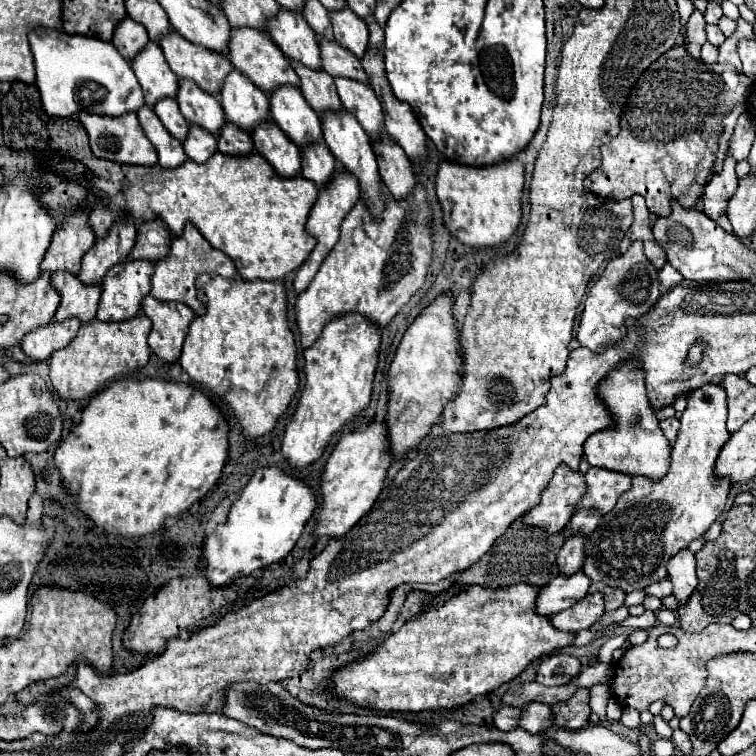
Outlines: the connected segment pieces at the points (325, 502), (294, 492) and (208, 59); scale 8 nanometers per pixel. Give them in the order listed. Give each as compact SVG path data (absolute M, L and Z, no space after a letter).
M370 421L354 431L344 433L322 475L322 509L314 535L324 539L326 535L340 537L344 531L350 531L352 523L360 521L360 517L374 505L376 497L384 489L384 479L390 465L392 455L386 421Z
M276 465L260 467L240 493L238 501L234 501L228 521L218 525L204 541L202 559L206 559L206 577L214 585L228 585L234 579L252 575L256 569L284 559L304 533L316 507L318 499L304 481Z
M168 31L160 37L160 47L166 55L170 69L178 77L190 77L198 83L200 89L208 93L218 93L224 75L232 69L232 63L226 55L208 51L202 45L188 43L176 31Z

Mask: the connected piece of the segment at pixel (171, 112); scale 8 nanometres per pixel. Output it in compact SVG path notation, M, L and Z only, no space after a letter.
M166 97L166 99L156 101L154 113L160 117L160 121L170 131L172 137L176 137L178 141L184 141L184 135L186 135L186 129L188 129L188 121L182 117L176 99Z

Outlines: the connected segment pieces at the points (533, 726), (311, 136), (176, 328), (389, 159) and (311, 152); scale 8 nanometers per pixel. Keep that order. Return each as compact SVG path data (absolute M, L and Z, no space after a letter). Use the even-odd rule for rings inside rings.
M528 703L528 707L522 709L518 727L528 733L540 733L552 727L552 711L550 707L544 707L544 703Z
M280 85L270 91L270 115L298 147L322 137L320 117L308 107L308 101L300 95L300 87Z
M148 295L142 301L142 311L152 321L152 331L148 337L150 349L164 361L178 361L182 351L182 341L186 337L188 325L194 319L194 311L184 303L158 301Z
M382 133L376 141L372 141L372 149L378 161L380 177L386 189L394 195L394 199L404 199L414 191L414 171L410 159L396 147L396 143Z
M310 143L302 149L302 175L316 183L316 187L324 187L330 175L336 169L336 159L324 143Z

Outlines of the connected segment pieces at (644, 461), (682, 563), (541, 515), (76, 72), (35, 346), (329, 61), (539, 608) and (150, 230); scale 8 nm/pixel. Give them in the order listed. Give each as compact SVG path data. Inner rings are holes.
M622 363L612 369L608 377L598 387L600 399L614 413L616 427L608 431L598 431L590 435L584 443L584 457L592 467L626 473L626 475L642 475L648 479L662 479L670 467L670 443L658 427L658 419L648 403L644 379L638 363ZM640 415L640 421L636 417Z
M686 549L686 551L680 551L678 555L674 555L668 563L668 573L670 573L668 577L674 585L674 595L678 599L678 607L682 607L698 585L694 553Z
M558 467L542 491L542 501L522 517L522 523L528 527L540 527L548 535L560 533L576 511L580 495L584 495L582 473L568 471L568 467Z
M34 27L28 33L28 39L36 65L36 85L48 115L72 117L78 111L86 111L118 117L128 111L138 111L144 105L144 95L130 63L112 43L64 35L64 31L48 27Z
M64 319L64 321L52 321L44 327L38 327L30 331L22 339L24 353L34 361L48 359L54 351L66 347L80 329L80 319Z
M320 37L320 59L322 69L330 73L332 77L348 77L360 83L368 83L368 75L364 75L364 69L360 65L360 59L348 49L344 49L340 43L334 43L330 39Z
M578 571L572 577L558 575L556 579L540 587L540 593L536 597L536 613L550 617L558 611L564 611L572 607L578 599L586 597L588 587L590 587L590 579L582 571Z
M162 219L146 221L138 225L138 237L136 245L130 253L132 259L148 259L148 261L158 261L168 255L170 249L170 231Z

